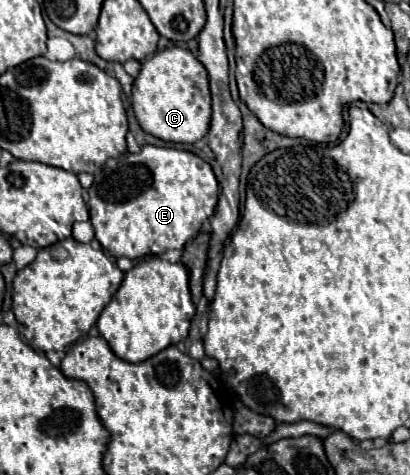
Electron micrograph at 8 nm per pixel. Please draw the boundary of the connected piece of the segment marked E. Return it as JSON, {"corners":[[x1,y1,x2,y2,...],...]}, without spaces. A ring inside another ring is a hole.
{"corners":[[142,146,138,154,122,154,116,160,106,162,88,188,90,222,96,232,96,240,114,258,126,256,138,260,148,255,162,254,170,249,182,250,186,242,198,234,202,222,214,214,218,202,218,180,208,162,200,156,176,148]]}

